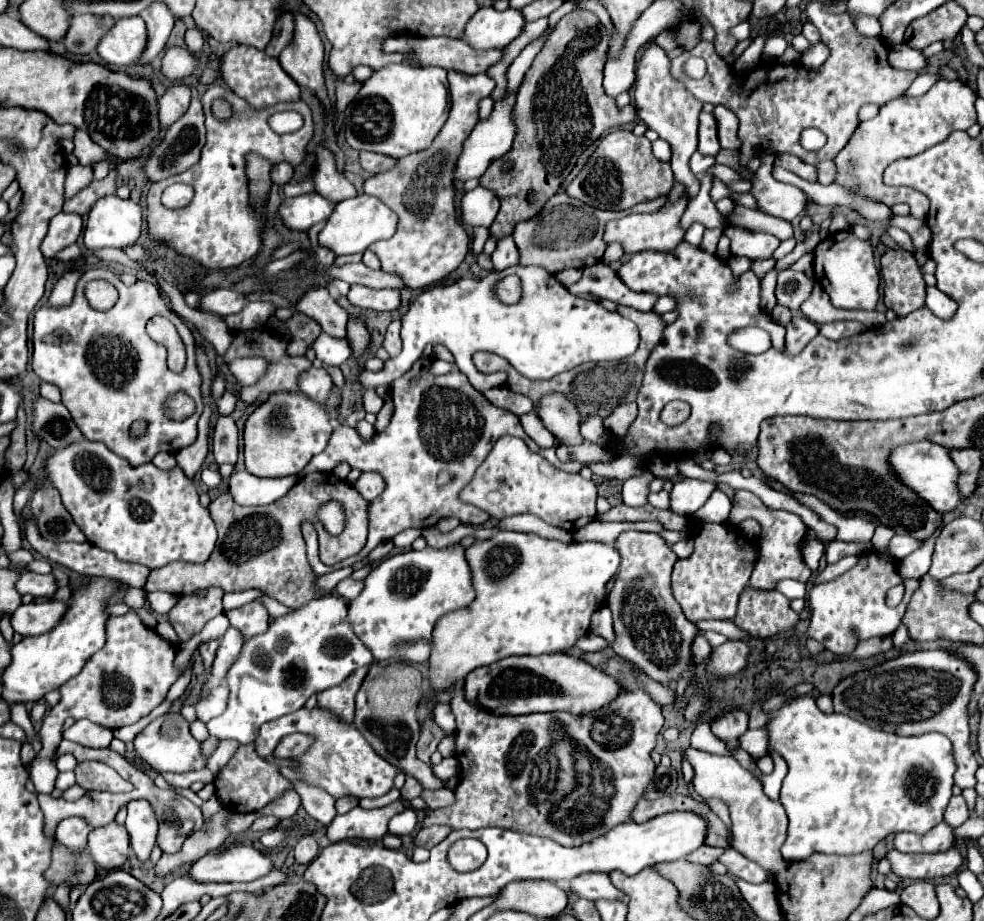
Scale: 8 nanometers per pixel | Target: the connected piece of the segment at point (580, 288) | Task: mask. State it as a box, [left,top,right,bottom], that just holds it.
[567,263,657,311]

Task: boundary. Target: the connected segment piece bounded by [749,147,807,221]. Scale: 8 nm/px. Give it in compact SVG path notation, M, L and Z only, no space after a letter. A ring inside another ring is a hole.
M769 147L761 151L759 159L761 167L757 169L755 179L751 181L751 191L749 191L757 199L757 209L761 213L793 221L805 209L807 195L795 185L779 183L773 179L771 167L775 161L775 153Z

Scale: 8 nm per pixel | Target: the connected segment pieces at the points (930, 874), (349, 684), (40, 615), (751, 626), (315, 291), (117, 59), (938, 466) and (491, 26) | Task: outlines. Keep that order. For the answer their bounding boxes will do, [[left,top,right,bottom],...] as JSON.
[[883,849,963,879],[317,667,369,723],[11,599,69,637],[733,585,799,639],[295,287,349,337],[97,17,145,67],[887,441,959,513],[463,7,525,49]]

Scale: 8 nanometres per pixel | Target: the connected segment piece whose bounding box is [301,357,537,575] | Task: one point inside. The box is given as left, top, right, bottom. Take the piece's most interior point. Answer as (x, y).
(441, 423)

